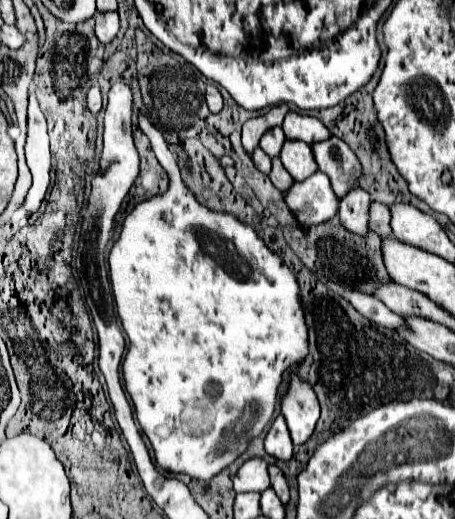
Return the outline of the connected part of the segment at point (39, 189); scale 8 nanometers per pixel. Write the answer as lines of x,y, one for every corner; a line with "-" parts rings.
30,91
28,137
26,137
24,153
26,153
26,163
30,167
34,183
24,197
24,203
20,205
20,213
24,213
26,217
32,217
38,213
40,205
44,203
46,191
50,187
50,159
52,159
48,131
46,131
46,119
38,107
34,91

